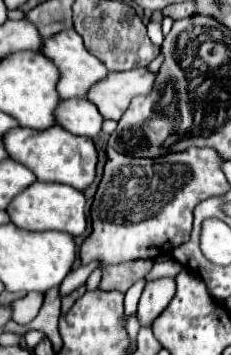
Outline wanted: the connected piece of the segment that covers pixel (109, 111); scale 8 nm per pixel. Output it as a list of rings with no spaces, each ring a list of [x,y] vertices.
[[[136,67],[122,73],[108,73],[96,87],[88,91],[88,99],[98,107],[104,119],[118,121],[128,109],[132,97],[146,95],[152,89],[156,73],[148,73],[144,67]]]

